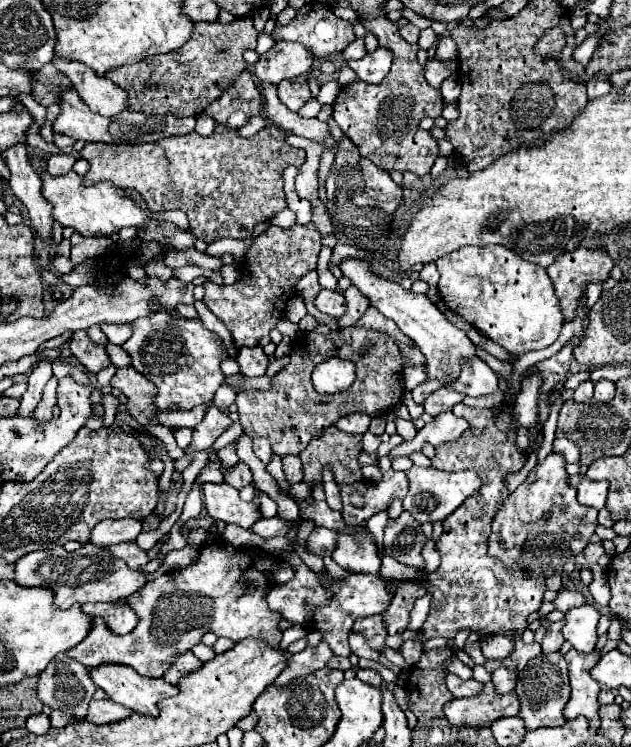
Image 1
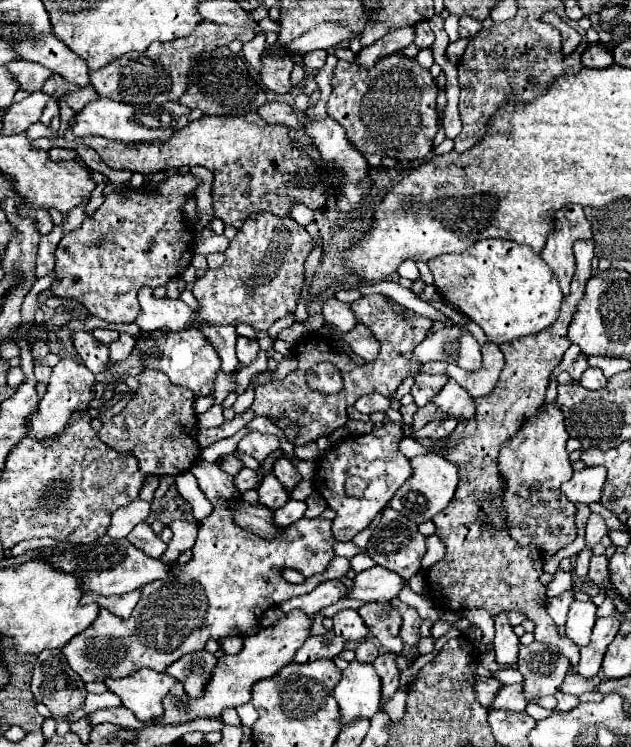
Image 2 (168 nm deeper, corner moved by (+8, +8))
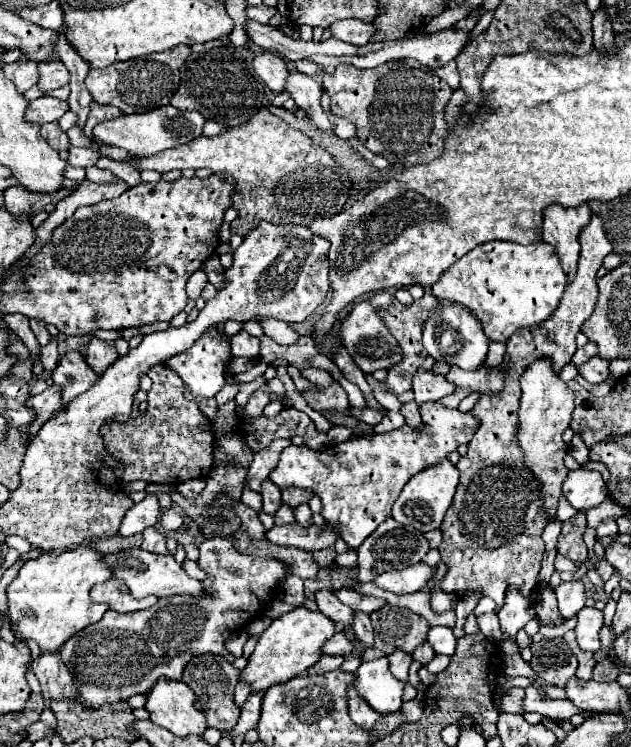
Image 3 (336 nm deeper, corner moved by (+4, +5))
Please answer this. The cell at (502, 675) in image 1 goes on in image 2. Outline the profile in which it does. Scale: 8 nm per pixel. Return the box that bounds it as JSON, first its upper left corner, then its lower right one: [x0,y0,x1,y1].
[493,612,519,664]

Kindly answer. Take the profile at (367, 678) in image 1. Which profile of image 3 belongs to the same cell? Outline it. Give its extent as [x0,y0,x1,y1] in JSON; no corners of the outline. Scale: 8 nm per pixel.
[353,613,373,647]

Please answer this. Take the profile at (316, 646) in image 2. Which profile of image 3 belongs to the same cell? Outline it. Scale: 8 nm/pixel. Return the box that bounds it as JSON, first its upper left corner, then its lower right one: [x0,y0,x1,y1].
[321,633,353,655]

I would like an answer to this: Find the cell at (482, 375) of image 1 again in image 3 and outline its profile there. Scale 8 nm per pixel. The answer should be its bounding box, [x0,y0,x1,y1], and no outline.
[423,305,489,371]

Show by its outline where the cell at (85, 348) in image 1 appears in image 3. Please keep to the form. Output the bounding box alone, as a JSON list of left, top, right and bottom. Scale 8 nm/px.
[87,339,119,375]

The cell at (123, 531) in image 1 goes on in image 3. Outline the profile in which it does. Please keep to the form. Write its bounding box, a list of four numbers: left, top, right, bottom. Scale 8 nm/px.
[119,495,161,537]

